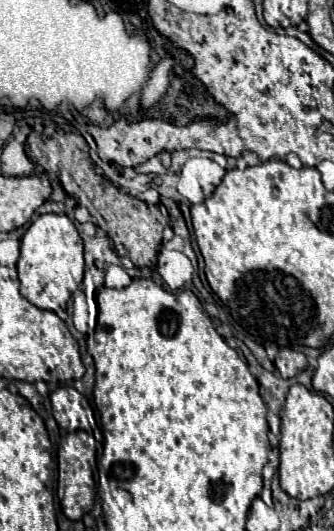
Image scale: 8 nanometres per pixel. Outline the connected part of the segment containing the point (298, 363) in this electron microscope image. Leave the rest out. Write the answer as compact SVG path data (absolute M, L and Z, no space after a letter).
M285 348L277 354L275 368L279 370L279 374L283 378L293 378L293 376L297 376L299 372L303 372L307 368L307 358L305 358L305 354L301 354L297 350Z

